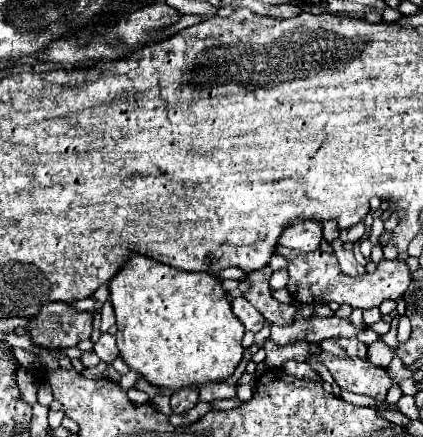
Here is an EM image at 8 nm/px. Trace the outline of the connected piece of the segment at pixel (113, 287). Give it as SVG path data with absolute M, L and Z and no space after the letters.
M130 253L130 261L112 277L108 283L110 303L116 315L116 341L120 357L126 365L138 371L152 385L164 387L174 393L186 385L202 385L206 381L224 381L236 369L242 359L244 347L240 345L244 335L244 325L234 317L226 291L222 289L216 275L190 273L162 265L144 255Z

